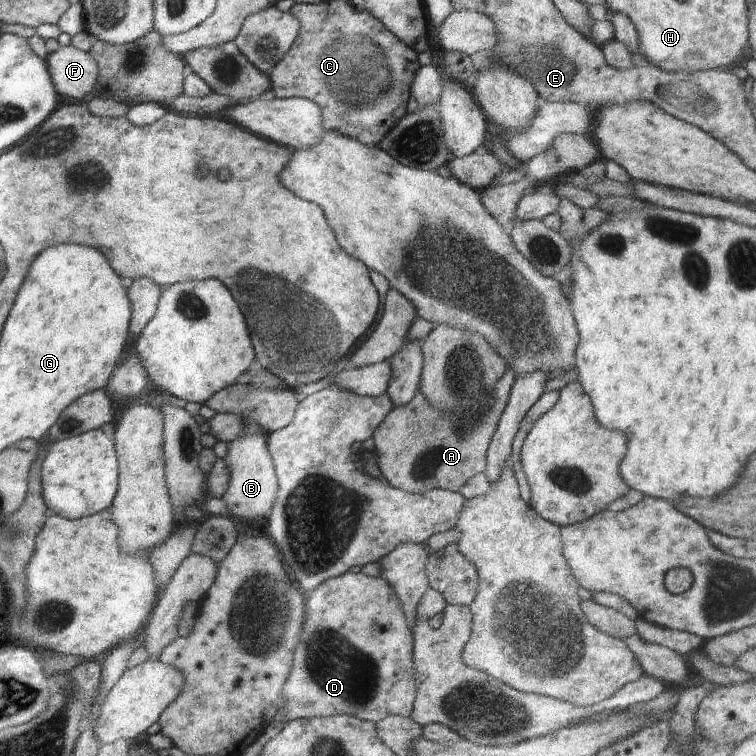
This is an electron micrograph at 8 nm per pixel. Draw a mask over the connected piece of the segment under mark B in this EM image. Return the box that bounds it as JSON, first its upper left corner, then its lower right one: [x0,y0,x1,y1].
[221,419,277,519]

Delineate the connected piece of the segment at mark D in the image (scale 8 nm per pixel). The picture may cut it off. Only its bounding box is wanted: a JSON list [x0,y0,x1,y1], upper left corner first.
[278,569,416,724]

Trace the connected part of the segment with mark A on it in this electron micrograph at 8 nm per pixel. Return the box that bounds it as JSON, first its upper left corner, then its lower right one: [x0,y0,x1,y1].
[372,366,515,494]

